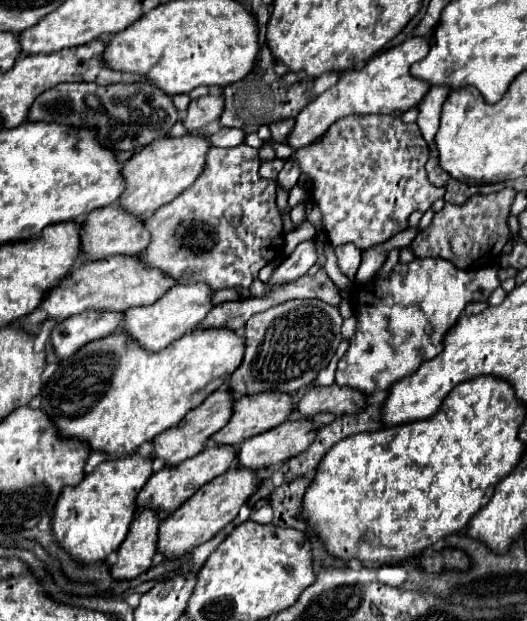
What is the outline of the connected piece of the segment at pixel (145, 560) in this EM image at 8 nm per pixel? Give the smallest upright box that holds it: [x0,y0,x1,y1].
[110,510,158,580]

